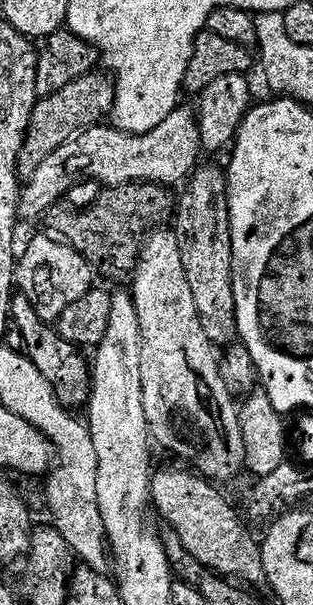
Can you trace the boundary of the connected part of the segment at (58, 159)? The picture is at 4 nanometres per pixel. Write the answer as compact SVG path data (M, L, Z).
M179 108L168 116L168 120L161 122L152 132L143 134L129 134L115 128L110 124L99 124L82 130L72 140L68 140L40 168L36 168L36 176L32 176L21 187L18 196L18 216L23 223L34 222L37 218L45 219L55 206L65 199L67 192L78 182L85 178L93 178L95 182L102 183L103 187L123 186L129 182L157 182L159 186L174 188L174 185L185 183L196 169L199 161L198 154L203 153L202 141L200 140L200 128L198 127L198 115L193 109Z

